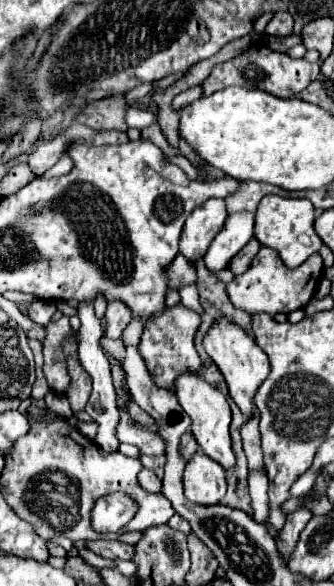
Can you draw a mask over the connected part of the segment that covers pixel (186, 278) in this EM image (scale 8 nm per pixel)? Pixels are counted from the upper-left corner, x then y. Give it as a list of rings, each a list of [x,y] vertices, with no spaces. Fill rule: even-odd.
[[[182,254],[176,256],[176,260],[168,266],[166,272],[168,272],[170,288],[174,288],[174,290],[178,290],[186,284],[196,284],[196,268]]]

